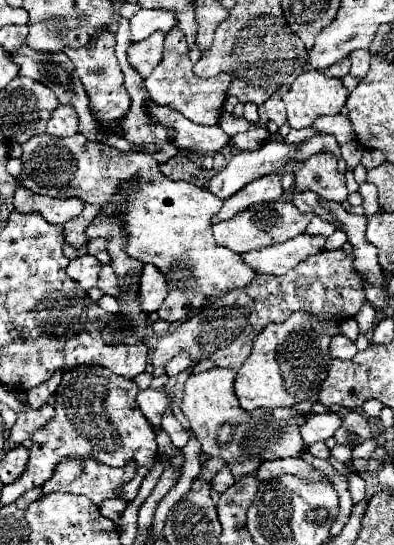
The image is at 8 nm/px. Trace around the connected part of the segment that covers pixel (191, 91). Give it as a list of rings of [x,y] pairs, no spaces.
[[[169,30],[165,36],[165,52],[159,66],[153,70],[153,74],[145,80],[145,88],[149,92],[149,98],[157,104],[171,106],[179,110],[185,118],[189,118],[195,124],[213,126],[221,118],[221,108],[227,100],[227,88],[231,78],[227,73],[220,73],[216,77],[208,79],[199,78],[193,74],[193,64],[187,56],[187,46],[183,36],[175,36],[175,30]]]

